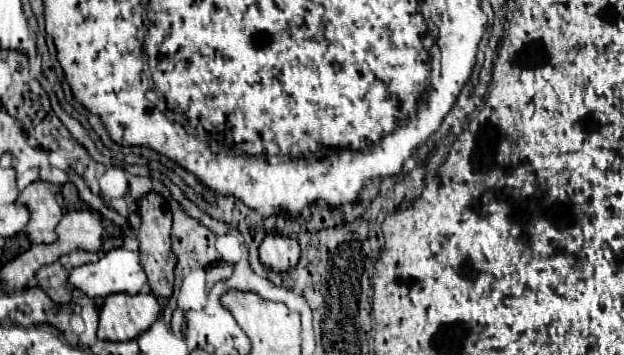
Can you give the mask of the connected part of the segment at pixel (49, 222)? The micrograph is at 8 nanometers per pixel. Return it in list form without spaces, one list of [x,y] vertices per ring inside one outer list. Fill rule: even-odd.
[[[36,180],[28,184],[18,202],[30,208],[30,222],[26,226],[30,242],[50,244],[58,240],[54,230],[62,218],[62,206],[58,202],[58,194],[54,194],[50,188],[50,182]]]

